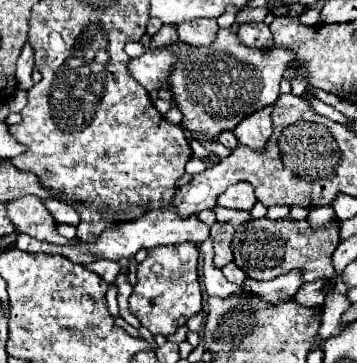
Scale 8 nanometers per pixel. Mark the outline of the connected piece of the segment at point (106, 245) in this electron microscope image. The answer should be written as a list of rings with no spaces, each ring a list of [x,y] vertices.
[[[160,208],[160,210],[150,210],[146,212],[140,220],[136,222],[126,222],[126,224],[118,224],[114,228],[108,228],[106,232],[102,232],[102,236],[98,236],[98,240],[94,244],[84,244],[82,240],[78,240],[78,244],[72,246],[54,246],[48,242],[40,242],[28,234],[18,234],[16,238],[16,248],[24,250],[24,252],[32,252],[32,254],[60,254],[66,256],[70,262],[74,264],[90,264],[96,260],[114,260],[118,262],[120,258],[132,258],[138,250],[150,250],[156,246],[168,246],[168,244],[182,244],[182,242],[194,242],[200,244],[206,240],[206,236],[210,236],[210,228],[200,222],[196,216],[190,218],[180,218],[174,208]]]

